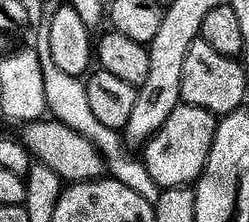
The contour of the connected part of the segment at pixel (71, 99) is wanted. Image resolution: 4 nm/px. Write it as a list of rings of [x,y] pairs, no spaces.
[[[47,49],[41,50],[39,57],[42,77],[45,78],[45,101],[51,118],[66,124],[67,127],[78,133],[82,133],[104,156],[107,170],[119,179],[122,185],[134,189],[134,193],[146,197],[148,203],[155,205],[159,201],[162,192],[161,187],[155,183],[154,178],[147,172],[143,162],[140,162],[137,158],[136,160],[132,159],[126,152],[122,151],[126,145],[122,140],[121,132],[106,129],[106,125],[100,124],[98,117],[94,117],[94,112],[90,110],[90,101],[86,97],[85,80],[70,77],[70,73],[62,73],[62,69],[58,69],[58,65],[54,65],[54,57],[50,57]]]

